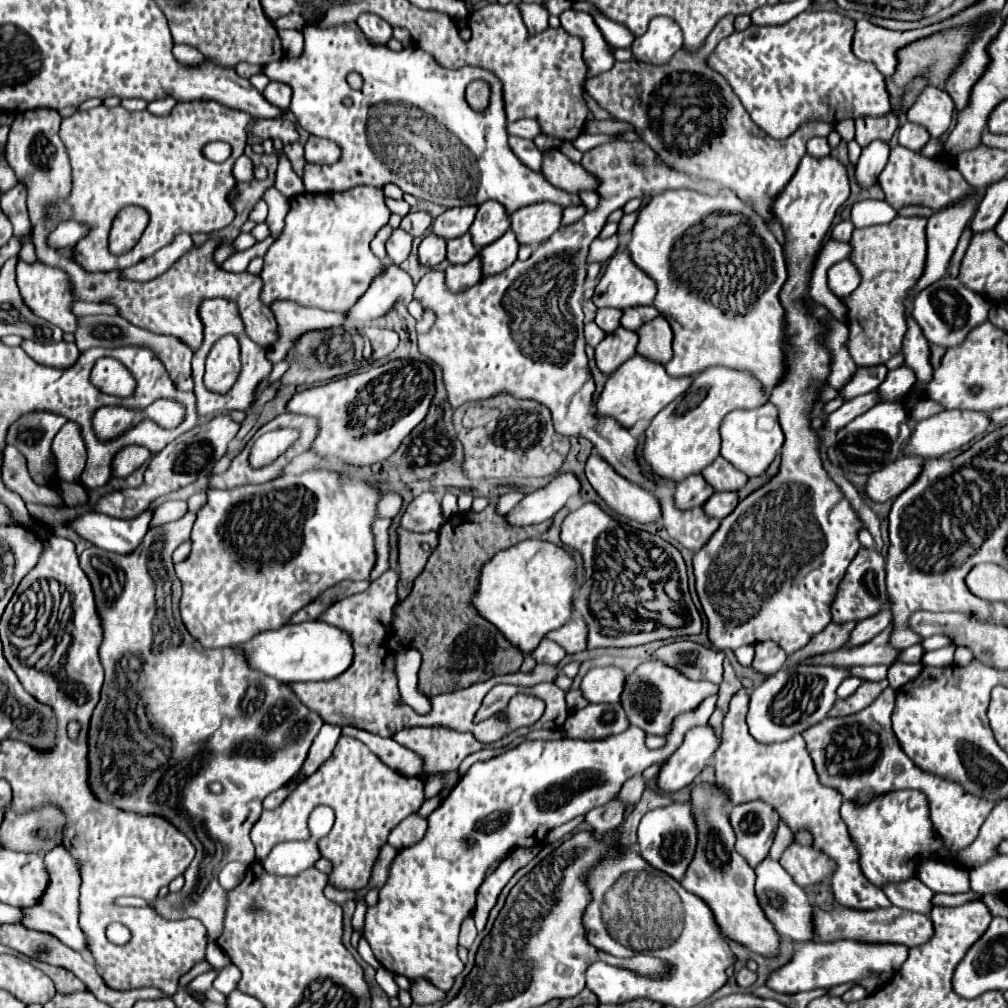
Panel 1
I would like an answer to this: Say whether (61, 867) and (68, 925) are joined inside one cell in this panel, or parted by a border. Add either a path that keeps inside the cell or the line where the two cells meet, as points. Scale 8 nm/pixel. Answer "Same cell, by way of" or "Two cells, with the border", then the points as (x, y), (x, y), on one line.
Same cell, by way of (68, 896)

